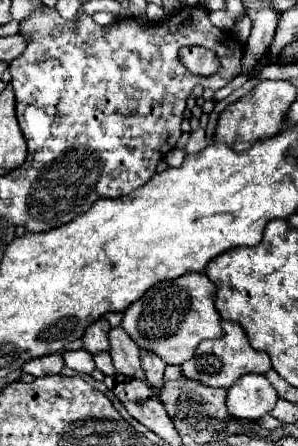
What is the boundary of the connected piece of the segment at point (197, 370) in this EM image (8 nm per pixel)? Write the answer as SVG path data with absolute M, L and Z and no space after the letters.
M223 322L223 336L217 340L203 340L195 352L195 358L181 364L181 370L187 378L203 382L207 386L213 388L229 388L235 384L235 380L239 380L243 374L265 374L267 370L271 370L271 360L267 356L267 352L257 352L247 336L245 330L239 324L233 322Z

